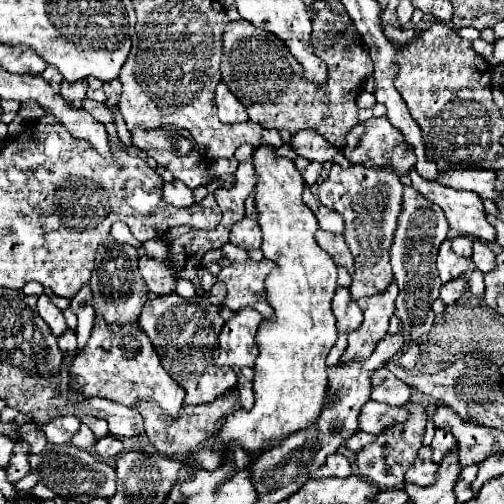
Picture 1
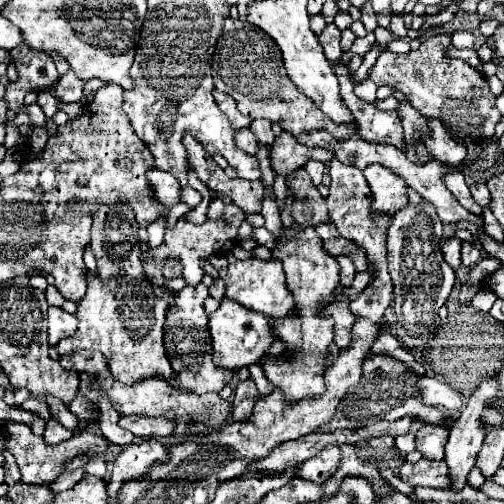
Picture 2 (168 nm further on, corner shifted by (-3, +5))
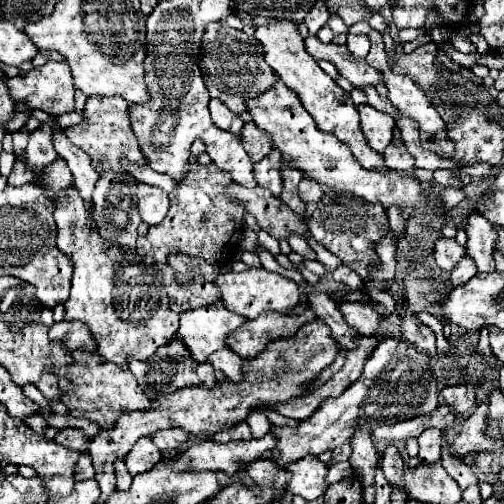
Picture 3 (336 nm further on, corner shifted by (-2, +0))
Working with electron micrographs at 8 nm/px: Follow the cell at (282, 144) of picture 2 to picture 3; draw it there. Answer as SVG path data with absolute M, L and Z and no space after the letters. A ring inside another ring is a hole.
M273 149L265 159L253 165L253 175L255 175L257 185L267 187L273 193L273 197L279 197L281 187L283 187L281 177L279 177L279 167L283 167L283 163L277 149Z

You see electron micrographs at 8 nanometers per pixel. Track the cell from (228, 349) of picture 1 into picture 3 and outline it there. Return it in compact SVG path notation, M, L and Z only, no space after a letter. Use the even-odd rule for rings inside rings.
M223 303L179 313L177 337L183 341L191 357L199 363L207 361L207 355L225 347L225 337L243 325L243 317L223 309Z

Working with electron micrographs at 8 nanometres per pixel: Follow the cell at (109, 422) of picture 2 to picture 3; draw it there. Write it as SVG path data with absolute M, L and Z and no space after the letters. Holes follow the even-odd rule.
M117 461L117 463L115 463L115 473L117 473L117 489L119 489L119 491L127 491L127 489L131 487L133 477L131 477L131 473L127 471L127 467L125 467L123 461Z

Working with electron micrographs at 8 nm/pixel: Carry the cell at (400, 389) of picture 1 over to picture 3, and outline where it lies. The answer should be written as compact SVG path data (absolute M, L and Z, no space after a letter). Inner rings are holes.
M461 383L461 385L453 385L453 387L445 387L441 391L441 397L447 401L447 405L457 409L457 413L471 411L477 405L473 383Z

